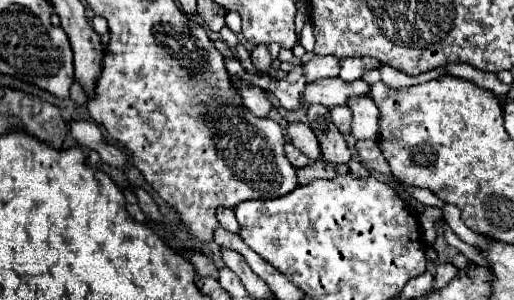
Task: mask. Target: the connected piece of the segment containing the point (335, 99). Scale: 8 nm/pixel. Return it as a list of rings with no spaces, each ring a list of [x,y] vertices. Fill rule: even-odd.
[[[340,77],[319,79],[305,84],[305,90],[301,92],[303,106],[323,104],[327,108],[341,106],[349,96],[363,96],[369,92],[369,86],[363,80],[355,82],[343,82]]]

